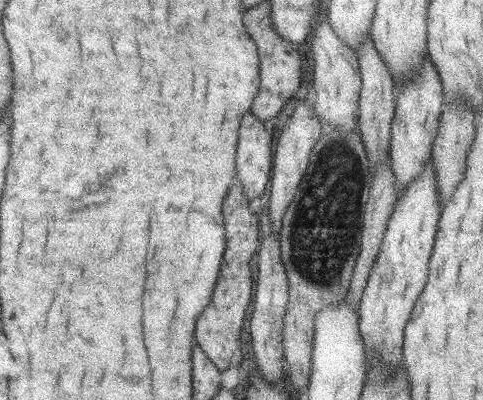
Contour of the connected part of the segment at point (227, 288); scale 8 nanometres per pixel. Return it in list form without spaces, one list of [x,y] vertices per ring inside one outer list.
[[[238,179],[232,183],[228,203],[224,203],[224,215],[228,215],[225,260],[215,287],[214,301],[199,317],[196,330],[197,344],[204,349],[204,353],[220,371],[240,367],[242,363],[240,335],[250,303],[254,299],[254,279],[250,261],[257,260],[256,251],[260,247],[260,217],[250,209],[250,200],[245,193],[244,184]]]

